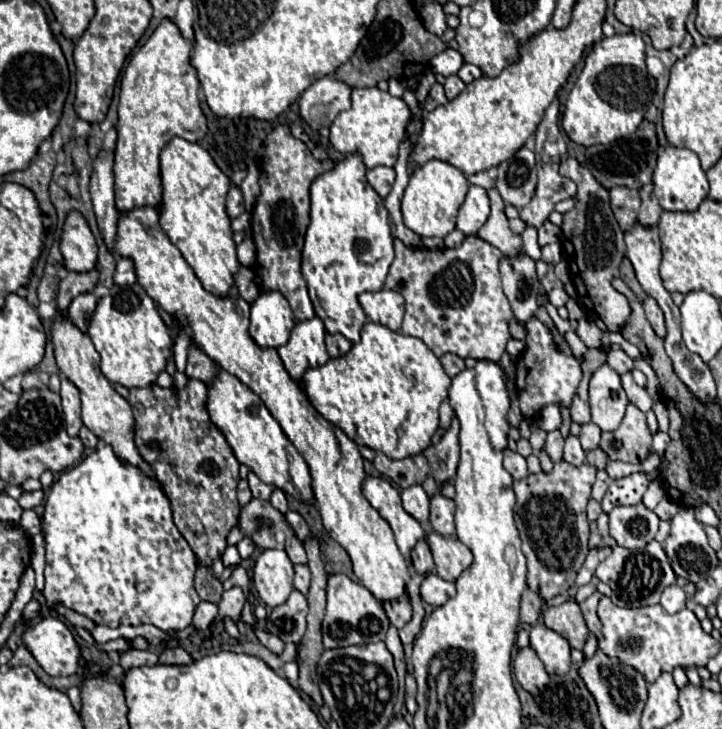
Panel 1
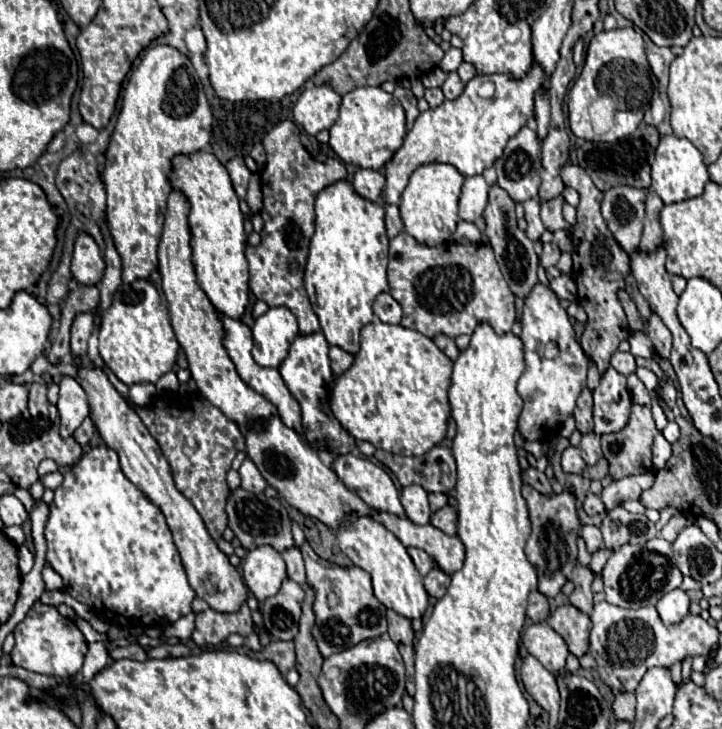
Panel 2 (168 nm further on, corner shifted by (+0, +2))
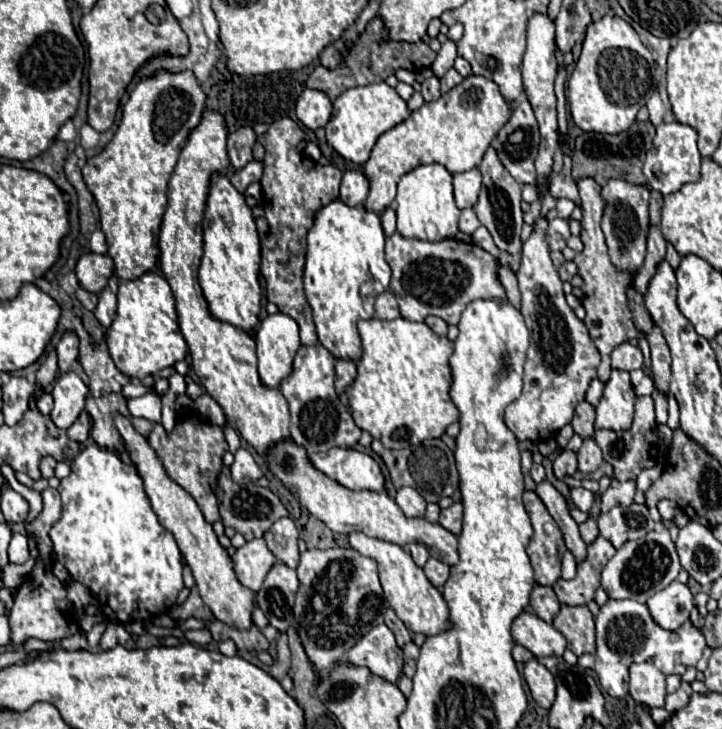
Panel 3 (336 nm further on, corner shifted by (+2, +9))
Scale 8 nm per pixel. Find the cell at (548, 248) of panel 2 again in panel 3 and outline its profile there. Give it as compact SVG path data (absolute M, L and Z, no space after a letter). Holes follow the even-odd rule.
M556 218L548 224L548 230L546 230L546 238L548 238L548 244L550 248L554 250L554 242L558 242L558 248L564 248L566 246L566 240L570 238L570 228L568 228L568 222L562 220L562 218Z

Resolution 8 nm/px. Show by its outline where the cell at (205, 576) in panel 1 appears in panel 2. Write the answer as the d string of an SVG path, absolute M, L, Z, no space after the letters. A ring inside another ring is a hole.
M90 365L88 369L80 367L78 381L82 383L82 387L88 393L90 417L92 417L100 437L120 457L122 473L136 487L140 487L140 491L146 495L146 499L150 503L154 503L166 517L166 523L174 535L174 545L180 553L188 581L190 581L192 589L196 591L196 595L202 597L214 611L220 611L220 613L238 611L240 603L244 603L248 599L248 589L242 581L242 575L238 573L236 567L230 565L228 557L218 549L216 541L208 535L206 525L204 525L200 513L194 509L194 505L176 489L172 473L170 473L170 465L164 459L156 439L152 439L152 435L144 427L142 419L136 415L136 411L130 409L128 401L118 395L118 391L112 387L112 383L108 381L108 377L104 375L104 371L100 367L94 367L94 365Z

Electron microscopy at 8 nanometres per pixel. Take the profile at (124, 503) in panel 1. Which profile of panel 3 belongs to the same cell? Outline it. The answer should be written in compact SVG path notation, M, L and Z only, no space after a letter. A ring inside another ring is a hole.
M98 444L86 446L72 460L70 468L70 476L64 478L58 486L62 496L62 516L50 528L56 560L66 566L72 580L84 584L92 592L100 612L108 616L108 620L118 620L122 624L134 618L144 620L152 616L160 606L174 602L178 592L184 588L182 554L174 536L166 532L158 522L158 516L150 506L136 468L122 462L114 450L102 448Z

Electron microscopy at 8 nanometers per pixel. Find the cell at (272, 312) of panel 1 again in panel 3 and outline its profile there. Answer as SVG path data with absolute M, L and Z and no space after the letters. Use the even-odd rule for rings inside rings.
M268 314L260 320L254 340L262 384L278 388L290 374L292 358L300 348L298 324L288 314Z

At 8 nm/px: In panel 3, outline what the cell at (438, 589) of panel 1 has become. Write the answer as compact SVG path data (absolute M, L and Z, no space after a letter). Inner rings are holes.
M430 558L424 566L424 572L426 572L426 578L436 586L436 588L442 588L444 582L448 580L448 572L450 572L450 566L446 566L444 562L436 560L436 558Z

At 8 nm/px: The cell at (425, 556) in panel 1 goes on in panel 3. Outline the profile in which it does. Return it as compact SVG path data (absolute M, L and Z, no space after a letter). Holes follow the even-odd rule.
M410 542L410 544L404 544L402 546L410 556L412 556L412 560L418 564L418 566L424 566L426 564L426 560L430 558L430 554L428 554L428 548L424 546L424 544L418 544L418 542Z

